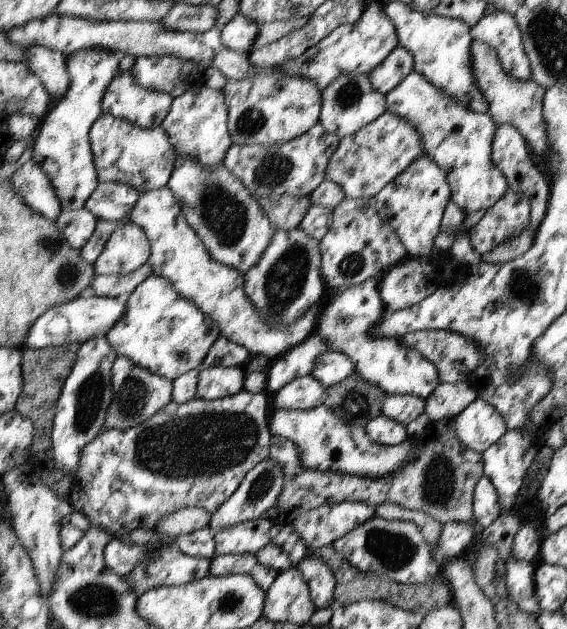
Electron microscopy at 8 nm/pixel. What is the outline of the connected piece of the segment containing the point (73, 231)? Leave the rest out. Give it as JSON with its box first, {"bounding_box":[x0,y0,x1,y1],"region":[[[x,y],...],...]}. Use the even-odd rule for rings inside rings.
{"bounding_box":[55,208,98,249],"region":[[[83,208],[63,212],[55,221],[68,243],[74,248],[82,249],[95,232],[98,219],[92,211]]]}

